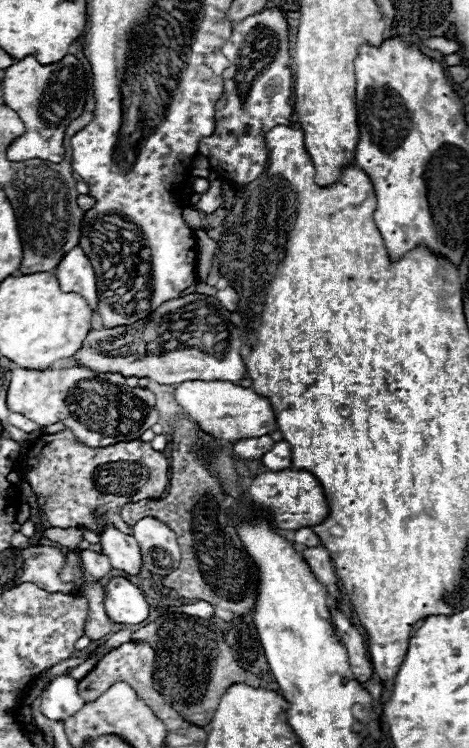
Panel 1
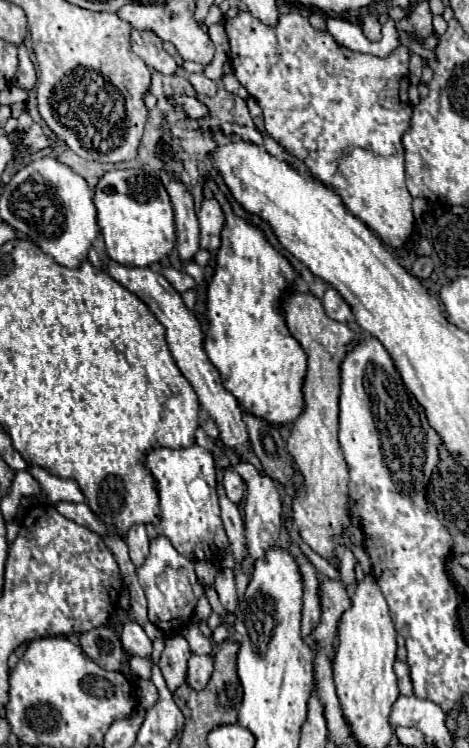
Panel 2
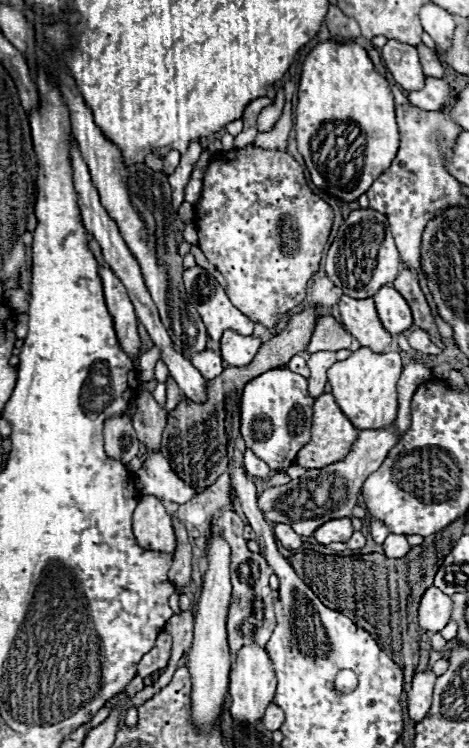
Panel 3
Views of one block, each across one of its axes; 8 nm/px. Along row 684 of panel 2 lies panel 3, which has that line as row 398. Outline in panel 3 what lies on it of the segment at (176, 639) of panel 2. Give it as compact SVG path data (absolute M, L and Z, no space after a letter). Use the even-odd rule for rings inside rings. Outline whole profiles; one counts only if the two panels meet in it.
M168 380L168 386L166 386L166 390L168 390L166 410L168 410L168 412L172 412L172 410L178 406L178 402L180 402L180 398L182 398L182 392L180 392L180 388L174 384L174 380Z

